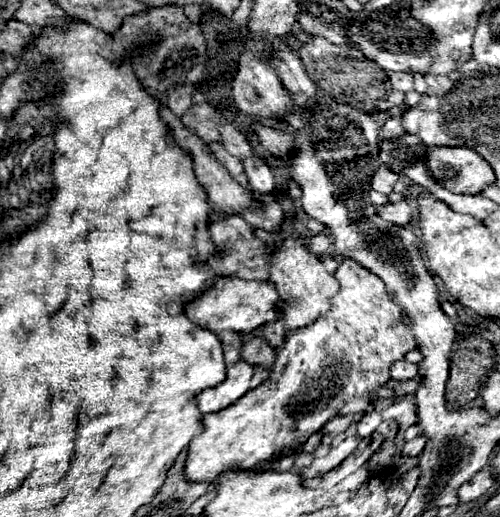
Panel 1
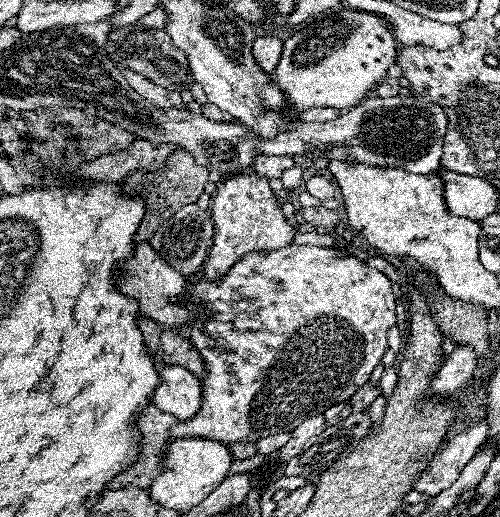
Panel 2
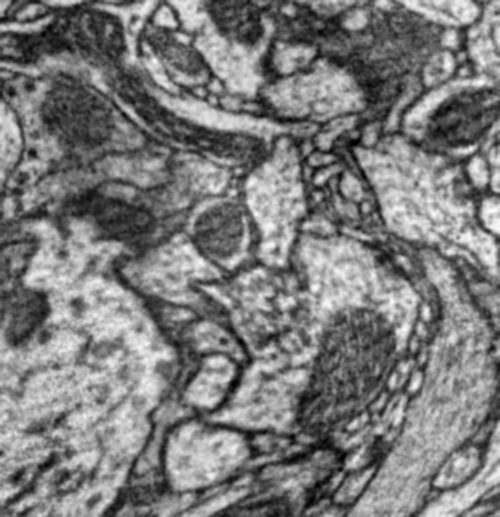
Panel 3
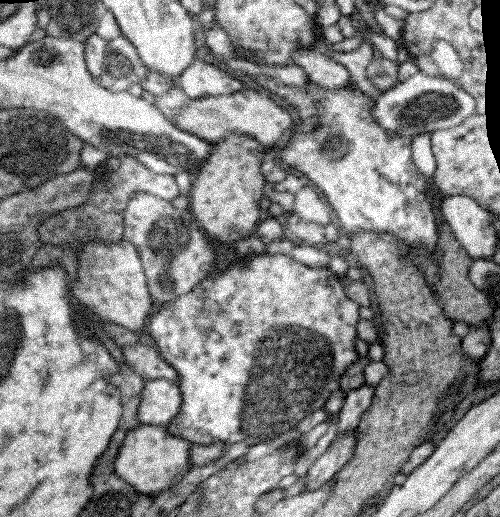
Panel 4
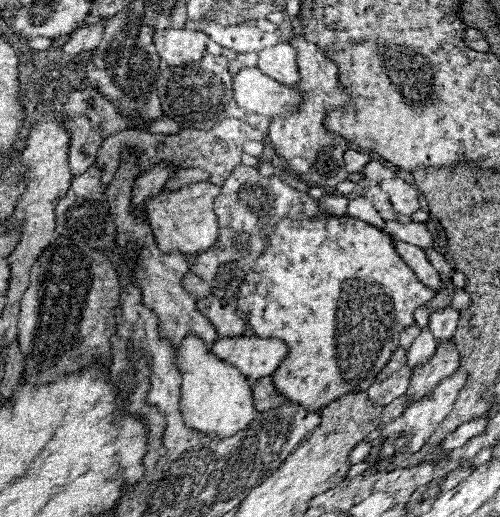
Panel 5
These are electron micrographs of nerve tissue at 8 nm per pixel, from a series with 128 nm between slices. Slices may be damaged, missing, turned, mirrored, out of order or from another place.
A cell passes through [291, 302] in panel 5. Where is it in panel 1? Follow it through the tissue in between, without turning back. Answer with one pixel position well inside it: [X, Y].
[355, 344]

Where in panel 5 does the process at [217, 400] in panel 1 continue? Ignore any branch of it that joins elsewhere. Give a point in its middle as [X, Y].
[257, 358]

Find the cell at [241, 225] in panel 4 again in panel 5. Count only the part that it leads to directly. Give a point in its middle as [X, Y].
[315, 154]

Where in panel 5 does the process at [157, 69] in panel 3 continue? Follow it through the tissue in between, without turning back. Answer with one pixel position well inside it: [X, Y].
[201, 0]

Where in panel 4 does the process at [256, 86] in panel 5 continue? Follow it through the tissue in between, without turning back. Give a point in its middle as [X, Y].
[249, 113]

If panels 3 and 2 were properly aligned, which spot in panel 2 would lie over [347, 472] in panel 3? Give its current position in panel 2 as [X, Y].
[301, 468]

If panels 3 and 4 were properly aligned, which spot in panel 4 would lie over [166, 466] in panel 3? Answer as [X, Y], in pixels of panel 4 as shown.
[126, 486]

